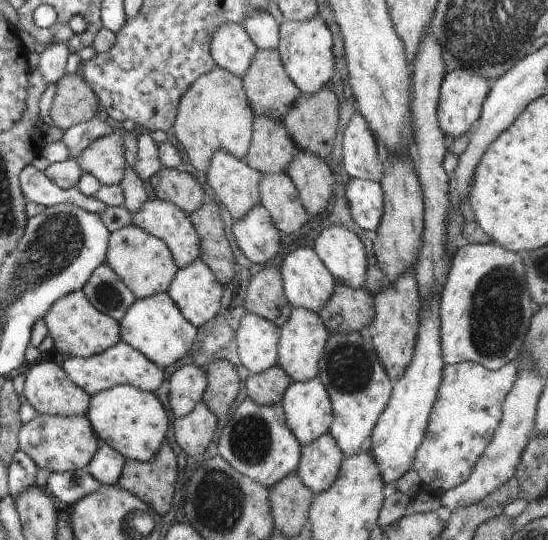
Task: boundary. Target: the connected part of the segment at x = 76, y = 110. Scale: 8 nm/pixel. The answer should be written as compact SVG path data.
M78 72L65 74L57 81L57 89L51 105L52 125L65 131L73 125L91 121L100 105L93 89L83 81Z

